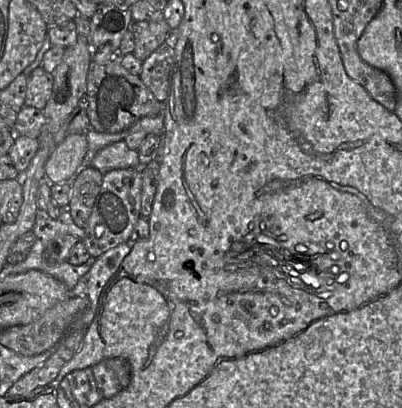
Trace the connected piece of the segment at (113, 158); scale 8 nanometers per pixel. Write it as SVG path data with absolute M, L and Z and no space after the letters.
M120 140L101 149L93 158L91 167L105 174L115 169L143 166L139 163L138 150L130 149L125 140Z

